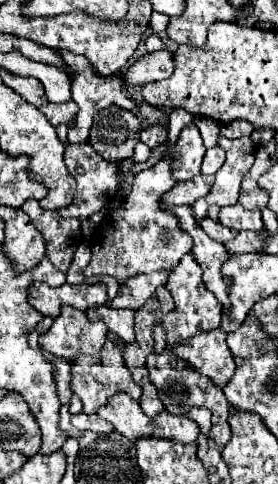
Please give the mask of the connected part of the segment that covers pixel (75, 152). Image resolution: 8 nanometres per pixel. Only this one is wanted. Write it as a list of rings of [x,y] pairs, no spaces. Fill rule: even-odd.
[[[88,142],[68,144],[66,152],[64,152],[64,160],[66,160],[68,170],[74,174],[78,186],[76,186],[72,204],[66,206],[66,208],[60,208],[58,212],[64,218],[74,216],[78,220],[86,220],[86,216],[92,216],[92,214],[100,212],[118,194],[118,164],[104,160],[100,154],[94,152],[94,148]]]

